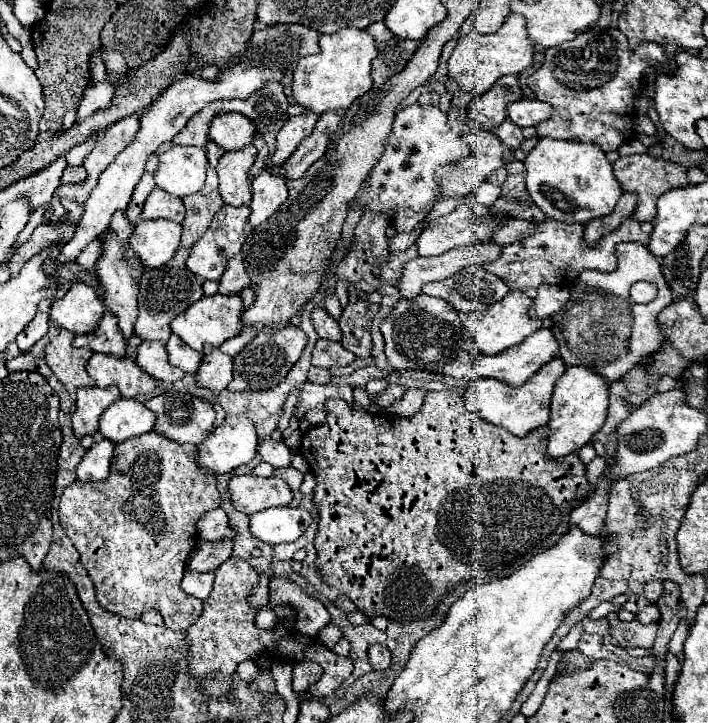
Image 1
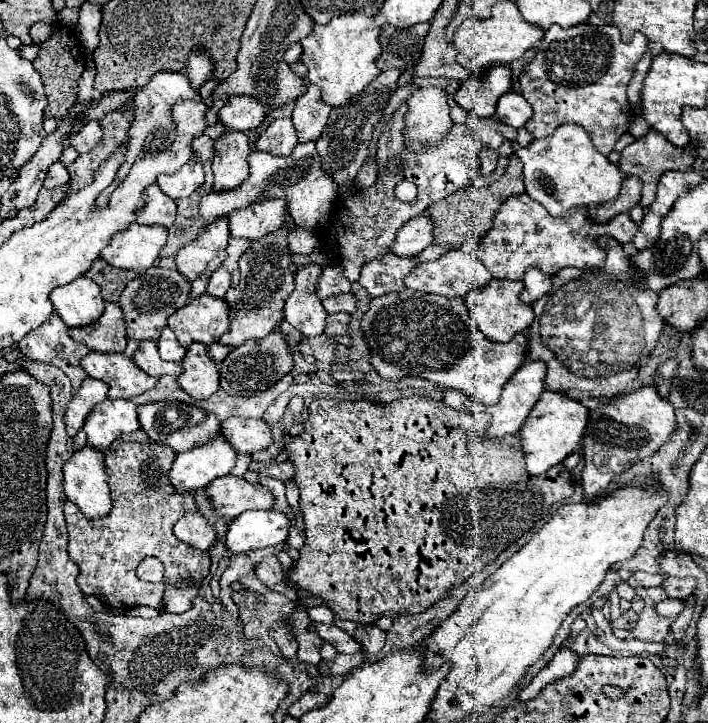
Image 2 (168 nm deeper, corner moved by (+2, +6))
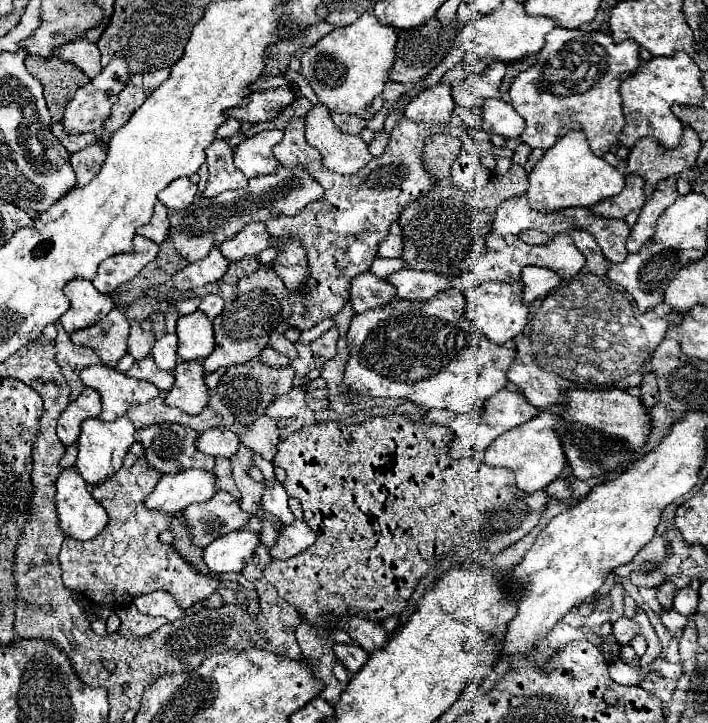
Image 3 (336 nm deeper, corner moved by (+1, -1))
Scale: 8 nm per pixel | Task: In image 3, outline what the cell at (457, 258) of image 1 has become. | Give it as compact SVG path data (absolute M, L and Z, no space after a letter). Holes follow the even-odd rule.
M365 272L351 280L351 302L357 314L367 308L387 304L395 298L395 288L385 278L375 278L375 274Z

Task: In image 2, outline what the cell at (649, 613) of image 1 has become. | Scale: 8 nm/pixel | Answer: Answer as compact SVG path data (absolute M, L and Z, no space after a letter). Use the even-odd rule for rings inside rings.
M666 599L666 601L656 605L656 611L662 617L676 617L678 613L682 613L684 605L686 605L686 601L682 601L682 599Z

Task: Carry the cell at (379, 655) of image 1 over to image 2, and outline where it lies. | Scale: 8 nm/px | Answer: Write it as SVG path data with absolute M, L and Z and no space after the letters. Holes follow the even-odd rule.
M368 625L368 627L358 627L354 633L354 639L364 647L366 653L376 655L386 641L386 633L382 629L378 629L376 625Z

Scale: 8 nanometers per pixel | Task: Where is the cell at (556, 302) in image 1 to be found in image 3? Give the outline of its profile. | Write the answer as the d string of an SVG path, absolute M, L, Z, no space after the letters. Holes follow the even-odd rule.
M537 266L525 268L521 274L521 280L523 280L523 300L527 304L547 296L561 282L561 278L549 268L537 268Z

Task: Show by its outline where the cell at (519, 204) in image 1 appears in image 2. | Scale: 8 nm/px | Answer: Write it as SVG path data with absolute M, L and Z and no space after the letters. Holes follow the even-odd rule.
M510 157L508 167L504 175L494 181L488 187L464 187L458 189L456 193L448 195L442 201L432 203L424 213L432 221L432 233L434 233L434 245L450 245L452 249L460 249L464 243L480 239L488 229L490 229L490 219L494 217L494 211L510 197L524 193L524 181L522 181L522 161L518 157Z

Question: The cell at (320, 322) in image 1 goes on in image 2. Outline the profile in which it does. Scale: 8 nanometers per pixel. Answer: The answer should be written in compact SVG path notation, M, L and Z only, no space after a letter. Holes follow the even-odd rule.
M306 263L296 271L294 283L296 289L290 293L284 319L296 327L304 337L316 337L324 331L326 325L326 309L316 295L318 277L322 275L322 267L316 263Z

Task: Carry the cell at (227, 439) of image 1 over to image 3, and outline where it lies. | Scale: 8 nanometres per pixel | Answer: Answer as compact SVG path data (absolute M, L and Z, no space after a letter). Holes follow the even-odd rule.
M183 470L179 474L163 474L155 490L147 496L145 506L175 514L193 502L209 500L215 492L215 472Z

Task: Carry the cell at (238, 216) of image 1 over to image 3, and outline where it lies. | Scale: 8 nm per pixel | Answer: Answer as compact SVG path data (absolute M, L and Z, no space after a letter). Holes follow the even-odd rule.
M215 246L215 250L207 254L207 258L199 262L191 262L185 268L177 270L173 274L173 286L179 290L193 290L209 282L217 282L225 274L227 266L229 266L227 258L223 258L221 250Z

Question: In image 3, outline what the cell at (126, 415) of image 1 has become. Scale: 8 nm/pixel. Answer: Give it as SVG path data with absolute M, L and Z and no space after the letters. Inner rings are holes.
M119 416L113 422L103 422L101 418L87 418L81 424L81 434L77 440L79 456L75 468L81 472L87 484L99 484L121 466L123 456L133 442L135 442L135 426L127 416Z

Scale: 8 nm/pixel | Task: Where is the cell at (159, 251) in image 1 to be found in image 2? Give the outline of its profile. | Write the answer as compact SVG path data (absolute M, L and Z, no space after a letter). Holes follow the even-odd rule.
M132 223L124 235L114 235L112 243L102 249L100 259L110 267L146 271L166 245L166 235L164 227L142 227Z

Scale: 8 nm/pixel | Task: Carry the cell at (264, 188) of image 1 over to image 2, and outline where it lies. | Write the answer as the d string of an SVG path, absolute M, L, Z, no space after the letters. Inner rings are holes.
M282 199L254 203L254 207L246 207L246 211L234 211L234 215L230 215L230 237L256 241L282 229L286 221L286 203L282 203Z

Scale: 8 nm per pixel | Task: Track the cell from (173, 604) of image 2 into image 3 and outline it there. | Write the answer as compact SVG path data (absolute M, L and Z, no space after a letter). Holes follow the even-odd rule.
M125 606L121 610L117 610L119 618L121 618L121 628L119 628L119 634L123 636L145 636L153 630L157 630L159 626L167 624L167 618L159 616L159 618L153 618L153 616L143 616L137 612L135 606Z

